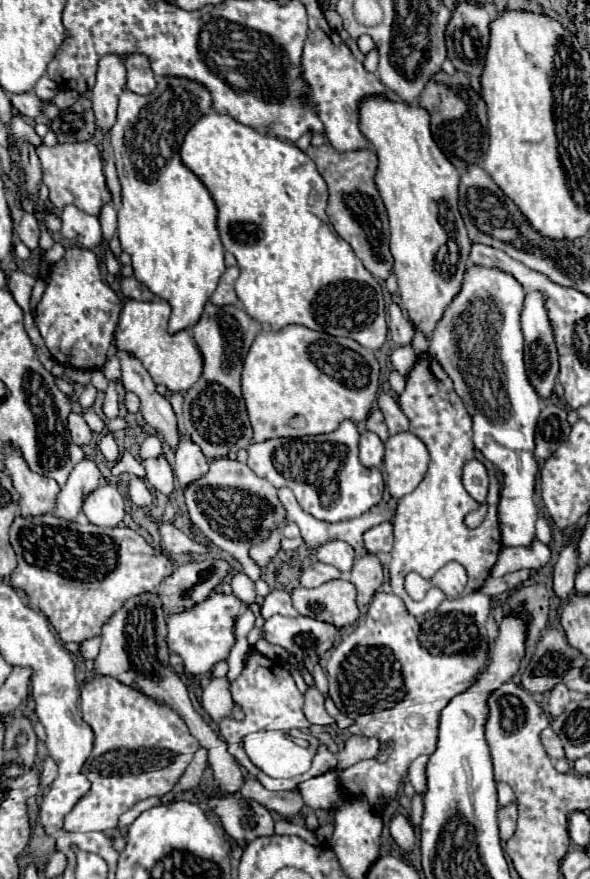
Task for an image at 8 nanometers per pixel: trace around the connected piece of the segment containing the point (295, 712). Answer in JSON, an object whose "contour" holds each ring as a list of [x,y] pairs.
{"contour":[[[248,649],[246,653],[246,663],[244,663],[244,669],[240,673],[240,677],[230,685],[230,691],[232,691],[232,699],[234,703],[240,705],[242,713],[244,713],[244,719],[242,721],[236,721],[232,717],[226,717],[218,723],[218,729],[220,729],[220,735],[222,739],[228,743],[228,753],[234,755],[234,759],[246,767],[246,771],[250,775],[254,775],[266,789],[270,791],[284,791],[284,789],[296,789],[298,783],[306,781],[306,779],[312,779],[312,777],[318,777],[326,771],[332,771],[336,769],[336,755],[332,755],[324,745],[318,749],[314,761],[312,761],[312,767],[304,773],[304,775],[298,775],[294,779],[272,779],[268,777],[266,773],[262,773],[252,761],[248,761],[244,749],[242,749],[242,737],[252,733],[252,731],[264,731],[264,729],[278,729],[278,731],[288,731],[288,729],[306,729],[314,735],[318,733],[324,733],[328,731],[328,727],[316,727],[316,725],[310,725],[304,717],[304,711],[302,711],[302,705],[304,705],[304,695],[296,689],[296,683],[294,679],[290,677],[288,671],[284,671],[282,663],[274,661],[274,659],[268,659],[266,655],[262,655],[260,651],[256,649]]]}

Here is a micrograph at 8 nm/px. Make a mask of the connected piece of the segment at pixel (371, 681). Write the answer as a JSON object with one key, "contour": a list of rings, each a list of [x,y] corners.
{"contour":[[[474,591],[472,595],[466,595],[466,597],[460,597],[460,599],[446,599],[434,613],[428,613],[428,615],[422,615],[422,617],[410,615],[410,613],[406,611],[406,607],[404,607],[404,601],[402,601],[400,597],[396,597],[394,593],[376,593],[376,595],[374,595],[374,599],[372,599],[372,603],[370,603],[370,607],[368,607],[368,613],[366,613],[366,617],[364,617],[364,621],[362,621],[348,637],[344,637],[344,639],[334,647],[334,651],[332,651],[330,659],[328,659],[326,671],[328,671],[328,681],[330,681],[330,697],[332,697],[332,701],[336,703],[336,707],[338,707],[340,711],[344,709],[344,713],[350,715],[350,717],[356,721],[356,725],[358,725],[358,729],[360,729],[362,735],[366,735],[366,737],[376,737],[380,743],[392,741],[394,749],[392,749],[392,753],[388,755],[388,761],[386,761],[384,765],[374,765],[374,759],[372,759],[372,761],[364,761],[364,765],[348,767],[346,771],[342,771],[342,789],[344,789],[346,795],[348,795],[348,793],[350,793],[350,795],[364,795],[364,799],[368,799],[370,805],[374,805],[374,807],[378,807],[378,799],[380,799],[380,797],[384,797],[384,801],[388,803],[390,799],[394,799],[396,789],[398,789],[398,783],[406,777],[408,765],[410,765],[418,755],[432,755],[432,751],[436,749],[436,739],[438,739],[438,717],[440,717],[440,711],[448,705],[448,701],[450,701],[454,695],[458,695],[458,693],[462,693],[464,689],[468,689],[470,683],[476,679],[476,675],[478,675],[478,673],[482,671],[482,667],[486,665],[486,659],[488,659],[488,637],[486,637],[486,627],[484,627],[484,623],[486,623],[488,613],[490,613],[490,597],[484,595],[484,593],[480,593],[480,591]]]}

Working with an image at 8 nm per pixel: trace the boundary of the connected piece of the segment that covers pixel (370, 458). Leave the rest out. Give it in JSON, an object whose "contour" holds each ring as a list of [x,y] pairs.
{"contour":[[[366,429],[360,435],[360,461],[364,467],[380,467],[384,463],[384,443]]]}

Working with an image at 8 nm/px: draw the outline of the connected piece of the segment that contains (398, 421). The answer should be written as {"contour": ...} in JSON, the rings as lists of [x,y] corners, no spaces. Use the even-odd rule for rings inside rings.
{"contour":[[[380,393],[380,397],[378,397],[378,407],[380,407],[380,411],[384,413],[384,419],[386,419],[386,425],[388,425],[390,435],[408,431],[410,419],[406,417],[406,413],[400,409],[398,401],[396,401],[392,395]]]}

